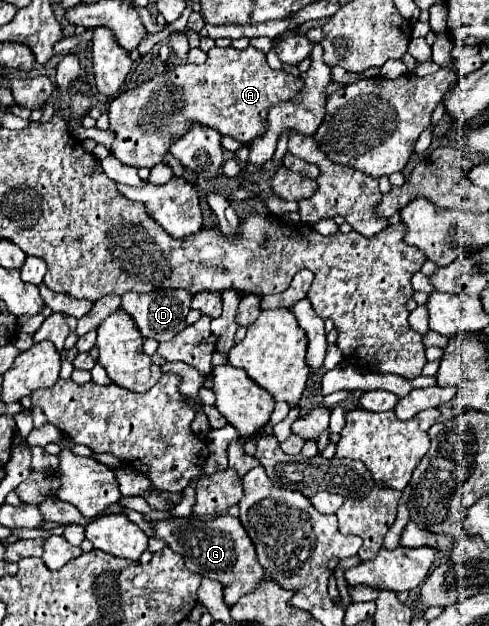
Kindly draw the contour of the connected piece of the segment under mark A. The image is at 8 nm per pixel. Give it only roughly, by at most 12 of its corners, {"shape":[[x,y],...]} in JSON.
{"shape":[[255,47],[109,103],[111,153],[155,167],[201,123],[251,143],[301,79]]}

